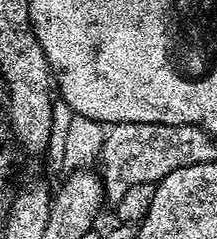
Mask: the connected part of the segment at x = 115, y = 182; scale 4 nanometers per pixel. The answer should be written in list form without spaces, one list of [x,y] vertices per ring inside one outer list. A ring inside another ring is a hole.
[[[121,123],[112,125],[106,130],[103,149],[98,160],[103,161],[101,176],[105,182],[105,197],[108,202],[118,202],[129,187],[137,187],[137,183],[158,183],[169,171],[177,171],[181,167],[200,165],[201,159],[193,151],[177,149],[177,133],[173,133],[173,125],[165,123]]]

